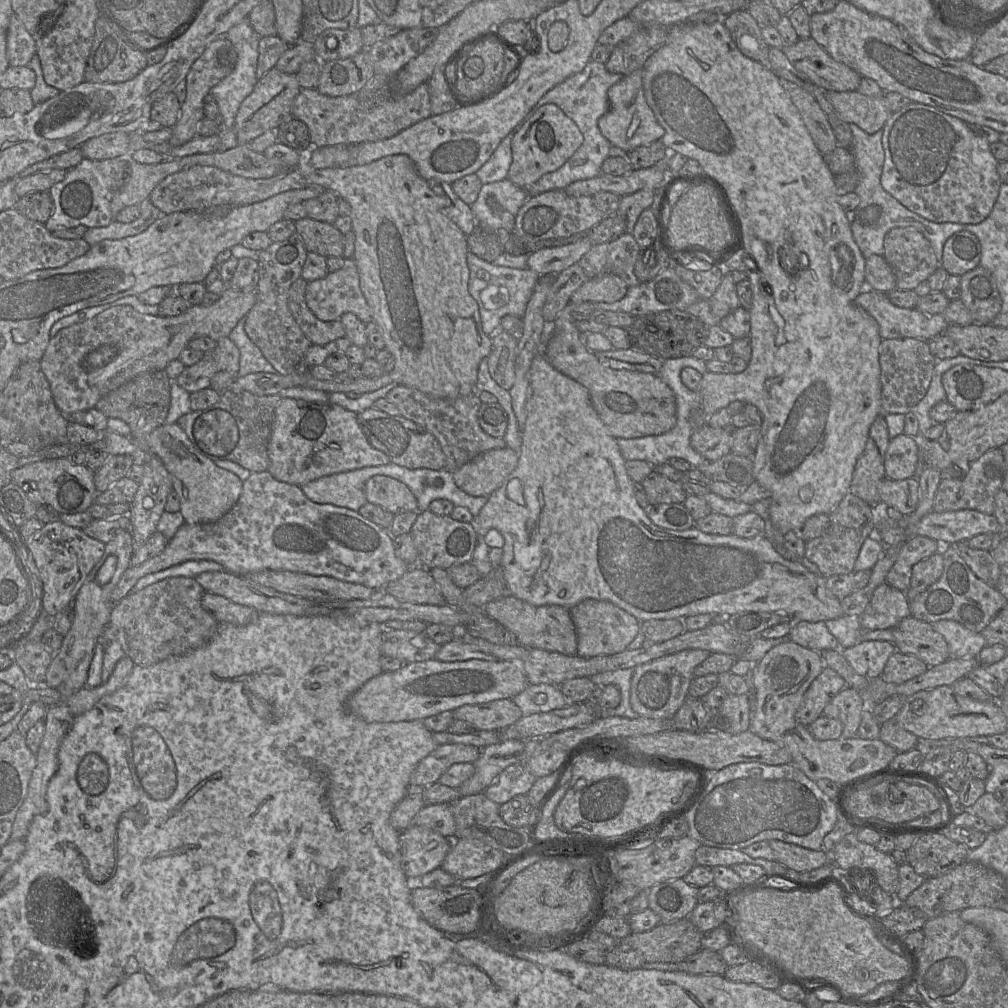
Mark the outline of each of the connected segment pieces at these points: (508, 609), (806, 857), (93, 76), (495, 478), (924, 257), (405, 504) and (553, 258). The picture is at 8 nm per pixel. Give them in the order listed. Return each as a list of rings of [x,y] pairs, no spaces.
[[[507,595],[487,603],[485,613],[508,629],[517,645],[540,648],[565,655],[577,654],[577,634],[569,610],[560,605],[531,605],[515,596]]]
[[[770,840],[775,861],[798,872],[811,871],[830,865],[831,856],[825,850],[811,850],[780,840]]]
[[[103,15],[95,22],[94,37],[84,71],[84,81],[93,83],[122,83],[133,79],[148,66],[147,54],[133,49],[113,29]]]
[[[511,448],[479,454],[453,473],[455,484],[470,496],[488,498],[515,470],[519,453]]]
[[[896,227],[884,238],[884,259],[896,276],[896,288],[914,290],[937,270],[930,242],[913,227]]]
[[[374,475],[365,483],[367,502],[379,505],[394,515],[417,512],[418,501],[401,481],[384,475]]]
[[[577,239],[567,245],[542,248],[528,255],[528,269],[544,274],[559,274],[578,262],[593,246],[588,239]]]

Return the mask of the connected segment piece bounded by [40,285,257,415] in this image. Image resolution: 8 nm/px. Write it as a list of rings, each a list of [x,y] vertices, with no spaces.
[[[227,285],[214,304],[193,305],[177,316],[142,314],[129,305],[115,305],[91,319],[63,328],[51,337],[40,360],[57,408],[64,415],[94,408],[104,395],[133,378],[150,371],[165,370],[169,362],[179,359],[181,352],[193,338],[207,336],[218,342],[228,337],[238,322],[246,317],[256,299],[257,289],[244,292]]]

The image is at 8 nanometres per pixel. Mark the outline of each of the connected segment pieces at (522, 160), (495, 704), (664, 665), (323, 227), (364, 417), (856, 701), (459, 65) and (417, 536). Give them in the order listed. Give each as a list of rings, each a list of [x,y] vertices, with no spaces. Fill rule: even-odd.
[[[536,105],[512,132],[512,163],[507,178],[526,190],[543,175],[563,166],[580,148],[583,140],[583,134],[576,123],[557,105]]]
[[[498,699],[481,704],[467,704],[453,710],[456,720],[471,723],[476,730],[502,731],[514,724],[523,713],[513,699]]]
[[[688,649],[636,666],[630,686],[630,703],[633,710],[645,718],[671,719],[688,696],[694,669],[710,654],[705,650]]]
[[[309,217],[294,222],[308,252],[325,258],[343,257],[344,235],[333,224]]]
[[[374,407],[358,414],[358,423],[368,442],[377,450],[386,454],[390,461],[408,469],[442,470],[446,458],[437,439],[426,429],[401,415],[391,416]]]
[[[846,686],[825,706],[822,715],[838,719],[843,724],[841,738],[857,737],[861,722],[863,700],[858,691]]]
[[[486,39],[456,55],[454,86],[465,99],[476,98],[502,81],[505,49],[499,42]]]
[[[430,509],[418,512],[411,535],[418,551],[418,564],[429,571],[433,568],[449,570],[454,565],[471,562],[477,541],[473,522],[460,522],[450,515],[440,516]]]

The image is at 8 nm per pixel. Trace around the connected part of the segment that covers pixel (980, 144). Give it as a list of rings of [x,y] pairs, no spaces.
[[[917,102],[892,113],[882,130],[885,159],[881,185],[903,206],[935,223],[979,224],[988,217],[1003,182],[986,138],[973,132],[963,120]]]

